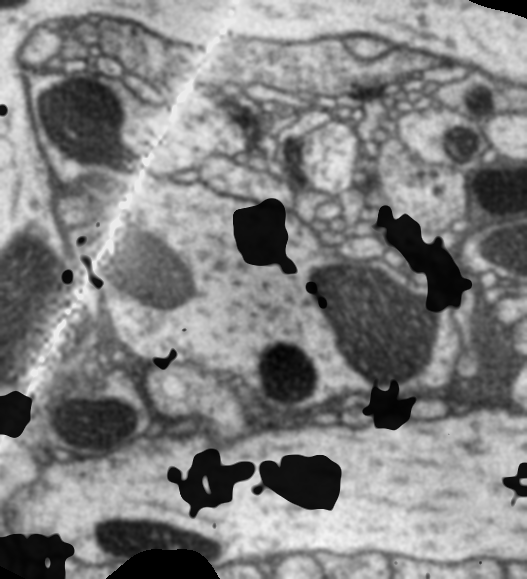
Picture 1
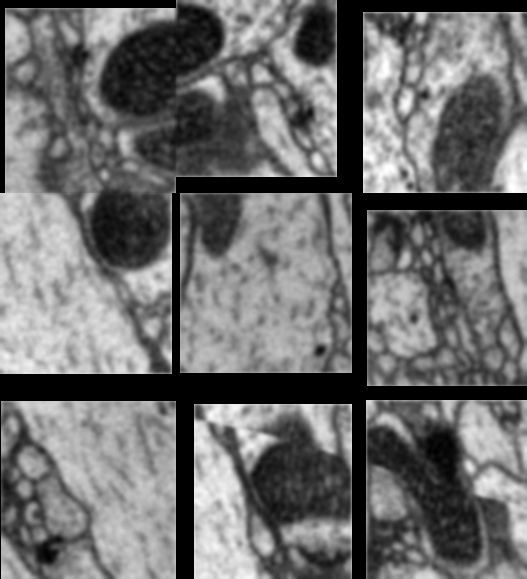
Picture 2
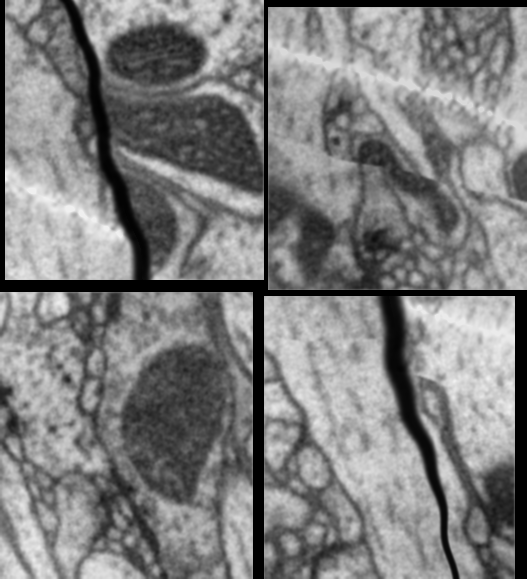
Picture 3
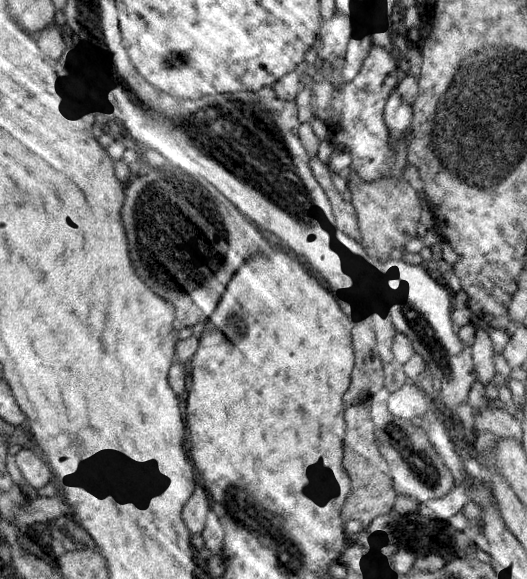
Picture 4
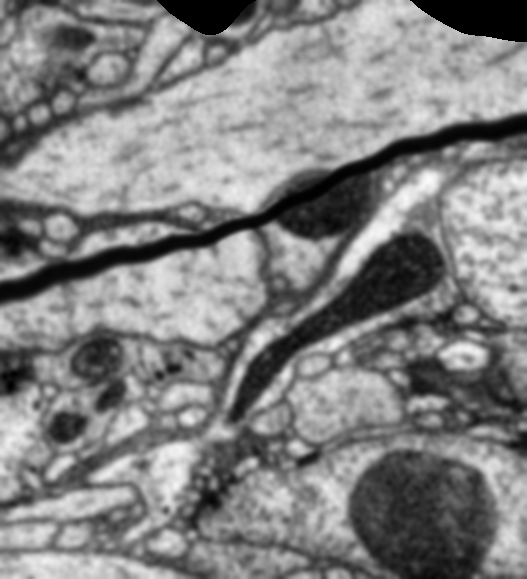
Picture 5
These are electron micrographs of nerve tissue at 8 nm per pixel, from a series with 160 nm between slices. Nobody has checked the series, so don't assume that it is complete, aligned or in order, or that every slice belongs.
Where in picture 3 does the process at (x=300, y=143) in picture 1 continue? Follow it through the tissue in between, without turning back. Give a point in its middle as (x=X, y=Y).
(x=387, y=17)

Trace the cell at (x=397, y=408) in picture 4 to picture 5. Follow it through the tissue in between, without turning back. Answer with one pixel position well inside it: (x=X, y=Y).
(x=132, y=420)

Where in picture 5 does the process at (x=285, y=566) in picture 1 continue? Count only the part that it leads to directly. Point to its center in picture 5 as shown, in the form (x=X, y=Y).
(x=108, y=69)

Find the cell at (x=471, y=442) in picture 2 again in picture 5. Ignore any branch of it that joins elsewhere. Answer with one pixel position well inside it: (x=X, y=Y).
(x=38, y=535)

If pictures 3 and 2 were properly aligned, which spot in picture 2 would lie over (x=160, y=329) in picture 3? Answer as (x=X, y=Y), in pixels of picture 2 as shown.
(x=467, y=45)

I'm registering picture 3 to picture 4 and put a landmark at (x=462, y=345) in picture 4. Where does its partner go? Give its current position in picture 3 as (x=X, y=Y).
(x=435, y=71)

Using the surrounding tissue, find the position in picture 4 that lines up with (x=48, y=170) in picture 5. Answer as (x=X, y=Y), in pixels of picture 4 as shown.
(x=135, y=523)

